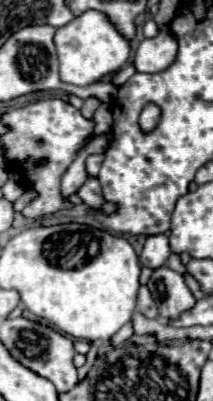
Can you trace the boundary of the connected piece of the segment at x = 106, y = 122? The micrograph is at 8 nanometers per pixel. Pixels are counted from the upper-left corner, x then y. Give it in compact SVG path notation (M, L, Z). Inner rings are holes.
M100 104L98 108L96 108L96 112L94 112L93 117L94 133L96 135L104 134L104 132L110 131L110 126L112 126L112 112L110 112L110 106L108 104Z

